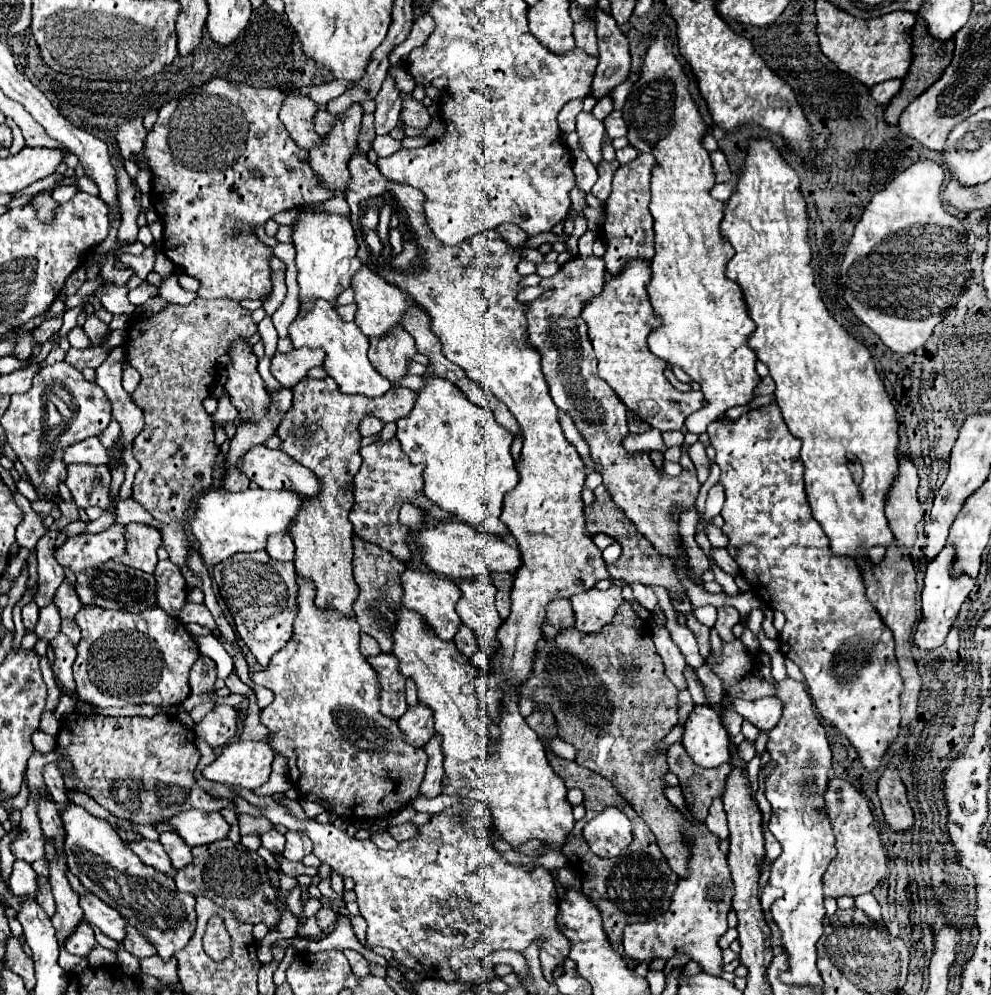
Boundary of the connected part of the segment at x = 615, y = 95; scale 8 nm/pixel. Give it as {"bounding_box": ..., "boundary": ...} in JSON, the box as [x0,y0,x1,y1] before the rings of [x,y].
{"bounding_box":[611,80,631,110],"boundary":[[[625,80],[625,82],[621,82],[617,88],[613,88],[611,90],[611,100],[613,100],[613,110],[621,110],[623,108],[623,102],[625,102],[625,98],[629,96],[629,92],[631,92],[631,80]]]}

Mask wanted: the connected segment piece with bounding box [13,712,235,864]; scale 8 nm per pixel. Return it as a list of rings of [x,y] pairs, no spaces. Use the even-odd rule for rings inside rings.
[[[73,712],[69,718],[65,716],[61,720],[57,748],[49,754],[35,752],[35,756],[29,758],[27,784],[29,780],[31,784],[27,806],[21,810],[23,832],[13,844],[13,854],[29,864],[45,854],[43,832],[39,830],[39,820],[35,814],[35,806],[46,792],[41,770],[45,764],[59,762],[63,758],[69,758],[73,764],[73,772],[65,774],[67,788],[89,794],[97,804],[123,820],[133,820],[137,824],[159,824],[161,820],[189,808],[201,808],[207,812],[219,812],[223,808],[235,810],[235,802],[231,798],[213,798],[197,786],[193,772],[201,754],[195,746],[195,732],[185,728],[175,716],[155,714],[153,718],[81,718],[81,714]]]

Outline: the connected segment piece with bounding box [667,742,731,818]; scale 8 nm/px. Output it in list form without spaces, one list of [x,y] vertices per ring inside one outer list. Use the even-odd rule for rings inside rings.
[[[679,742],[667,750],[667,756],[671,756],[671,770],[681,780],[683,794],[691,804],[691,812],[695,818],[707,818],[713,798],[723,796],[725,792],[725,780],[731,774],[731,766],[723,764],[713,770],[701,768],[689,758]]]

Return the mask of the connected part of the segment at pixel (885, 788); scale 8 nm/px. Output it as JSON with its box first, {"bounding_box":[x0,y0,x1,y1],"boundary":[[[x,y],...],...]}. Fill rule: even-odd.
{"bounding_box":[877,764,913,832],"boundary":[[[887,764],[885,772],[881,774],[877,782],[877,794],[885,820],[893,830],[903,832],[913,826],[913,810],[909,806],[905,786],[899,778],[899,770],[895,764]]]}

